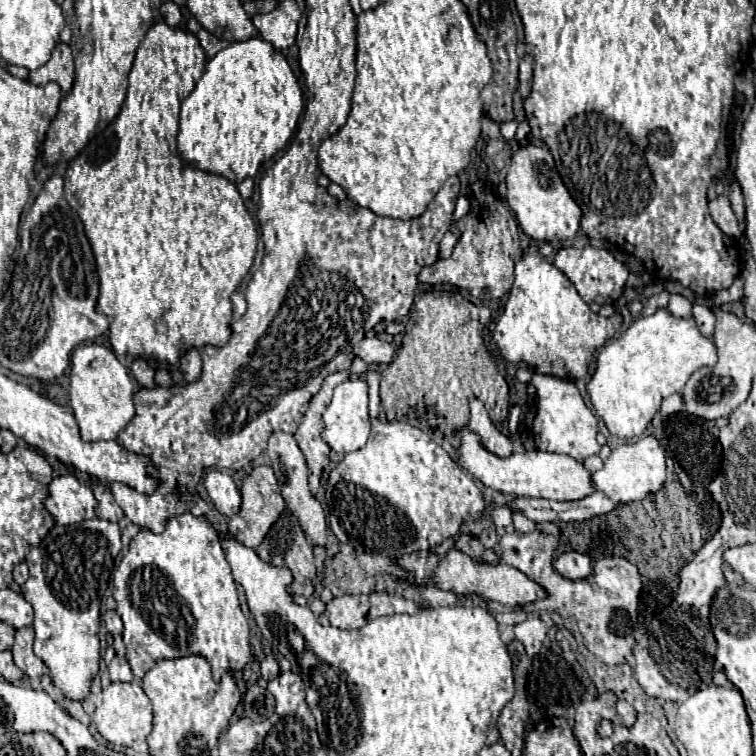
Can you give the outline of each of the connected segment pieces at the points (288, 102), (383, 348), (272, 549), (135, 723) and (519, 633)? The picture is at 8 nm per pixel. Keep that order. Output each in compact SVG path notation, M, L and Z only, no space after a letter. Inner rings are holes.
M260 38L234 42L228 48L220 50L212 60L208 60L194 92L182 102L178 156L198 170L218 174L234 184L240 184L246 178L254 178L264 162L286 148L296 130L302 108L304 102L300 86L286 58L278 50L274 50L266 40Z
M374 329L368 331L358 344L358 356L366 364L390 364L394 358L394 348L379 339Z
M286 508L280 518L274 522L274 526L270 528L270 532L266 534L264 542L256 548L256 554L274 564L274 566L286 566L292 570L294 574L294 584L290 584L290 592L292 594L302 594L306 598L310 598L314 594L314 580L316 580L316 566L314 566L314 556L312 556L312 546L308 544L302 526L298 522L298 518Z
M136 680L124 684L110 684L102 690L102 698L94 710L92 720L96 722L98 732L110 744L130 746L136 740L146 740L146 736L152 732L152 704Z
M528 614L528 618L520 624L516 624L516 638L524 644L526 654L534 656L538 654L544 638L546 638L546 624L540 620L538 614Z

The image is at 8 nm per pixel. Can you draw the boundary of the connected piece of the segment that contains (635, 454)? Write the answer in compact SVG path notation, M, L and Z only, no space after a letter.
M654 436L640 438L632 444L622 444L612 450L604 466L592 474L594 490L604 492L616 504L628 504L634 500L642 500L646 494L654 494L666 482L666 464L664 464L664 450L660 448Z

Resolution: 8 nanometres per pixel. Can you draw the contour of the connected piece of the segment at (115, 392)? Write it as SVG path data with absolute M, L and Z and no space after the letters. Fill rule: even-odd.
M86 344L78 346L72 354L72 372L70 372L70 408L78 420L80 434L86 442L114 440L120 430L134 418L134 383L126 368L116 360L114 352L98 346Z

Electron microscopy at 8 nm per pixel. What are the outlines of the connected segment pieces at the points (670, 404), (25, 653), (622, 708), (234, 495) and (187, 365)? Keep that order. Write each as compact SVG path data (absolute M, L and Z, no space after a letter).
M672 394L668 396L664 402L662 402L662 408L660 408L660 414L668 416L668 414L674 414L674 412L680 412L684 408L684 400L680 394Z
M32 628L16 630L16 642L14 642L14 648L12 648L12 656L14 656L16 666L30 678L48 674L48 668L42 664L42 660L38 660L34 656L32 642L34 642L34 630Z
M618 700L616 710L618 710L618 720L620 720L624 726L632 726L632 724L636 722L636 710L634 710L634 706L628 704L626 700Z
M212 470L212 472L208 472L204 486L206 486L206 492L210 496L210 502L214 504L214 508L222 516L232 518L234 514L240 512L242 496L240 496L240 490L230 474L220 472L220 470Z
M192 348L190 352L186 352L186 356L182 358L182 372L184 372L184 378L188 384L200 380L200 374L202 374L202 358L200 358L200 352L196 348Z

